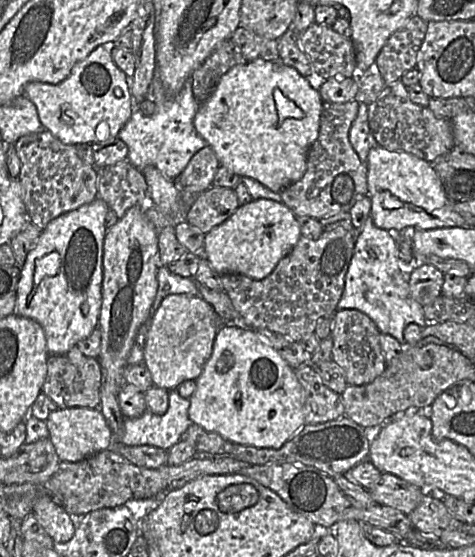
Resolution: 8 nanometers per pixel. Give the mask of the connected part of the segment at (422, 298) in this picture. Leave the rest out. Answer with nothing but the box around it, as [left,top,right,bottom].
[410,263,444,307]

